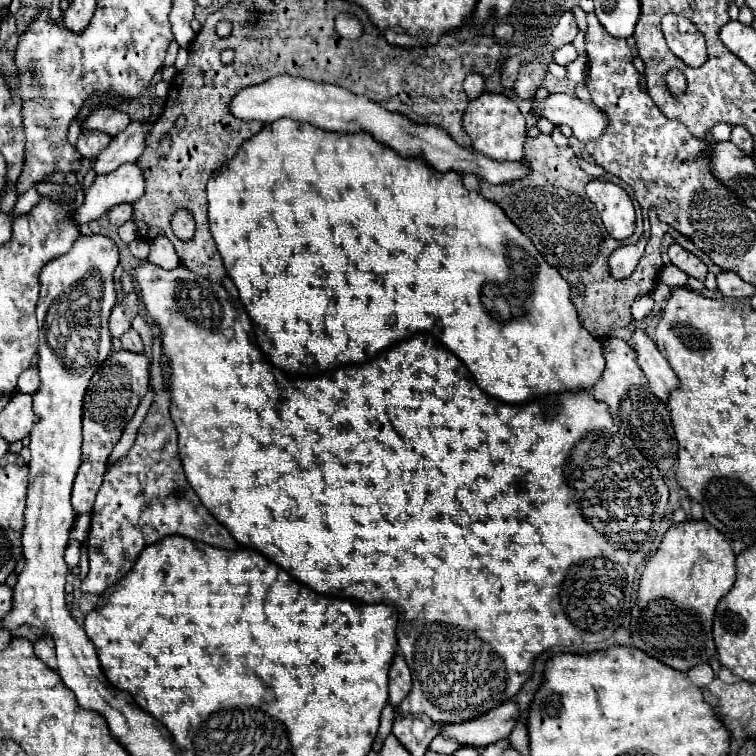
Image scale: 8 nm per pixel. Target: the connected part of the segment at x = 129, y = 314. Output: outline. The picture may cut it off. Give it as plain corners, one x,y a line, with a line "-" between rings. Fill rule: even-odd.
132,290
128,292
120,304
114,306
112,316
110,316
110,334
112,336
122,336
126,330
130,330
134,316
140,310
140,300
138,294

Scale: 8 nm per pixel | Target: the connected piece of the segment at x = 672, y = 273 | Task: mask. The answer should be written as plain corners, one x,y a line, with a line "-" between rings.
668,264
668,266
664,266
664,268
662,268
660,282
668,284
672,290
674,290
674,288
680,288
680,286
684,286
684,284
686,284
686,280
688,280
688,276
686,276
682,270
678,270
676,266

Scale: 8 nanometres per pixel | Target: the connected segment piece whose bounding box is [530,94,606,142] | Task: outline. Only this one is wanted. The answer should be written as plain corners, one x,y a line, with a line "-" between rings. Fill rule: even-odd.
550,94
540,104
532,102
530,112
554,124
570,126
580,142
594,140
594,136
600,136
602,128
606,128
606,118
600,116
598,108
568,94

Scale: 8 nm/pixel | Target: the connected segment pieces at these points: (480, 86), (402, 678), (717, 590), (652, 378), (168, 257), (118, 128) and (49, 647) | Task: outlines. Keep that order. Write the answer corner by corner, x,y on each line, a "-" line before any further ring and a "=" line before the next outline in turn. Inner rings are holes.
470,74
464,80
464,92
468,96
468,100
476,100
476,96
480,96
484,90
484,78
480,74
=
396,652
392,666
390,666
390,702
392,702
392,706
398,706
402,702
402,698
410,692
410,684
412,684
412,678
410,678
410,670
404,662
404,656
402,656
402,652
=
706,520
672,526
640,576
638,598
630,612
634,646
680,672
708,662
716,654
712,640
716,606
736,582
734,560
728,540
=
644,330
634,332
634,344
636,344
636,360
650,382
650,390
660,400
668,402
670,392
680,386
678,376
674,374
668,360
660,354
656,344
648,338
648,334
=
160,236
158,240
154,240
150,244
148,262
158,264
164,270
172,270
172,268
178,266
178,256
174,252
174,246
172,246
172,242
166,236
=
96,108
88,114
86,120
82,120
82,130
94,130
104,132
108,136
116,136
130,124
130,116
114,110
114,108
=
42,636
36,644
34,644
34,654
52,670
56,668
56,654
54,654
54,640
52,636

